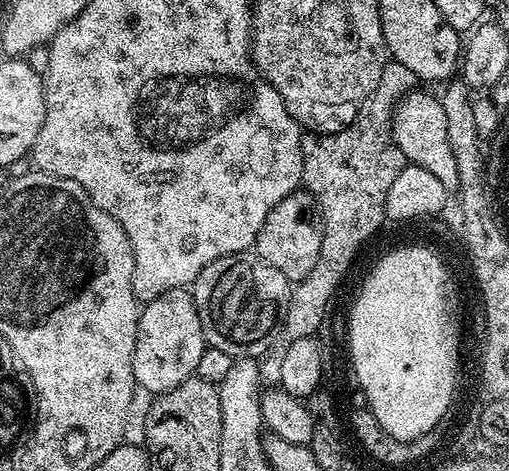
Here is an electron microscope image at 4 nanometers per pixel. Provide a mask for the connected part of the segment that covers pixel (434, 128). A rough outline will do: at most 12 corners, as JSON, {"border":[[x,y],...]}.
{"border":[[437,96],[398,102],[391,138],[407,162],[458,188]]}

